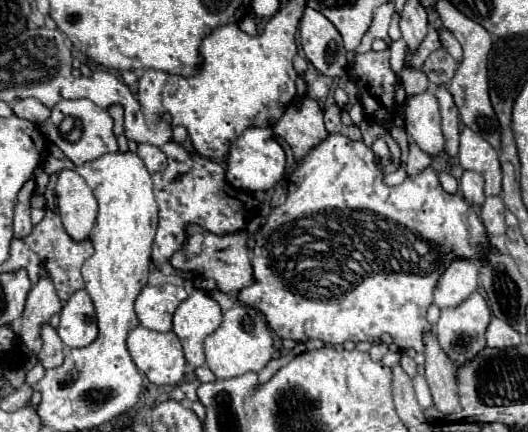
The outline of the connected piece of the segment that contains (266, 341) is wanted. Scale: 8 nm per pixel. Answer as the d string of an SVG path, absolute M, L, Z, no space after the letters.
M235 305L233 309L229 309L223 315L223 323L219 325L219 329L205 339L205 355L209 369L215 373L217 379L239 377L249 371L259 373L273 355L273 337L263 315L257 309L245 305Z

